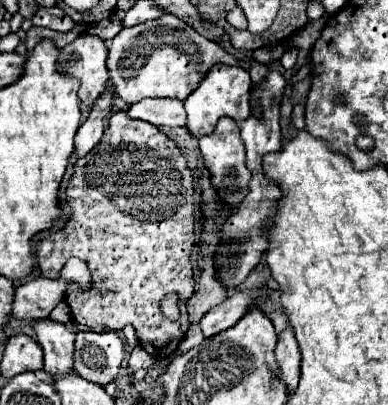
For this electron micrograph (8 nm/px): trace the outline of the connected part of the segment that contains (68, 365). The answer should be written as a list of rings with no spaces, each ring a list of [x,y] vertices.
[[[39,319],[35,331],[37,341],[45,351],[45,373],[51,377],[73,373],[75,333],[53,319]]]

